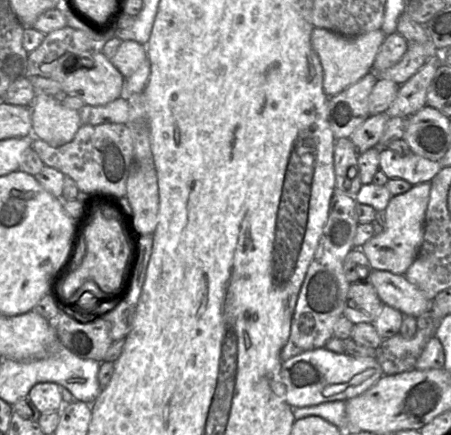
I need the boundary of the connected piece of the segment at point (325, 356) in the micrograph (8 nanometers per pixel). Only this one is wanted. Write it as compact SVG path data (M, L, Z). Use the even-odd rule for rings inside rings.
M325 347L302 352L283 361L281 379L286 388L286 401L292 407L314 406L336 400L347 401L375 384L383 372L373 357L353 357L334 353Z

